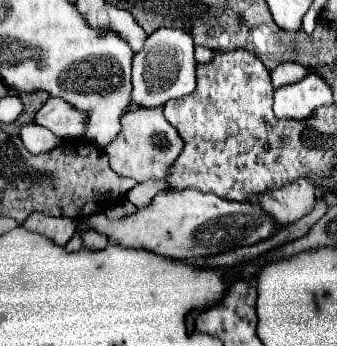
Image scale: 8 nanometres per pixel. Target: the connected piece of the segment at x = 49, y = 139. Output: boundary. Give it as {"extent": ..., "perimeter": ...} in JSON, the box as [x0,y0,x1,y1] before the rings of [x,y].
{"extent":[21,122,61,154],"perimeter":[[[29,122],[21,128],[21,140],[25,148],[33,154],[49,152],[57,146],[61,146],[61,138],[57,138],[51,130],[45,130],[45,126],[37,126],[37,122]]]}

